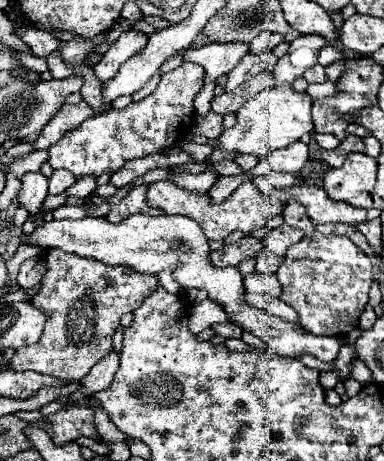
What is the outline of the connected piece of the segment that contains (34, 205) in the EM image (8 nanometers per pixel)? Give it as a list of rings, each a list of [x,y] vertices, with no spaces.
[[[28,172],[22,178],[22,188],[16,196],[16,206],[24,208],[30,216],[36,218],[36,226],[44,224],[42,204],[48,196],[48,178],[40,172]]]

